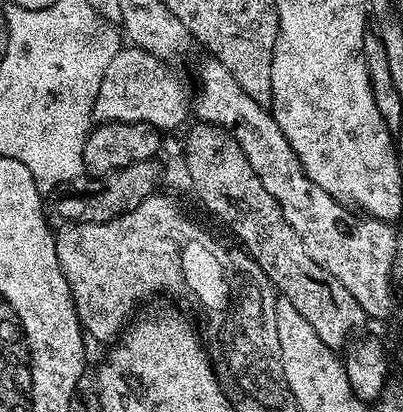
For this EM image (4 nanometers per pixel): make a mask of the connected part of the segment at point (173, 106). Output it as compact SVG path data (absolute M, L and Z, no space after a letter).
M125 46L114 61L110 61L102 77L102 89L98 89L92 110L93 120L100 123L149 123L161 133L175 127L183 128L184 118L190 115L190 95L164 67L167 66L161 60L147 55L141 47Z

